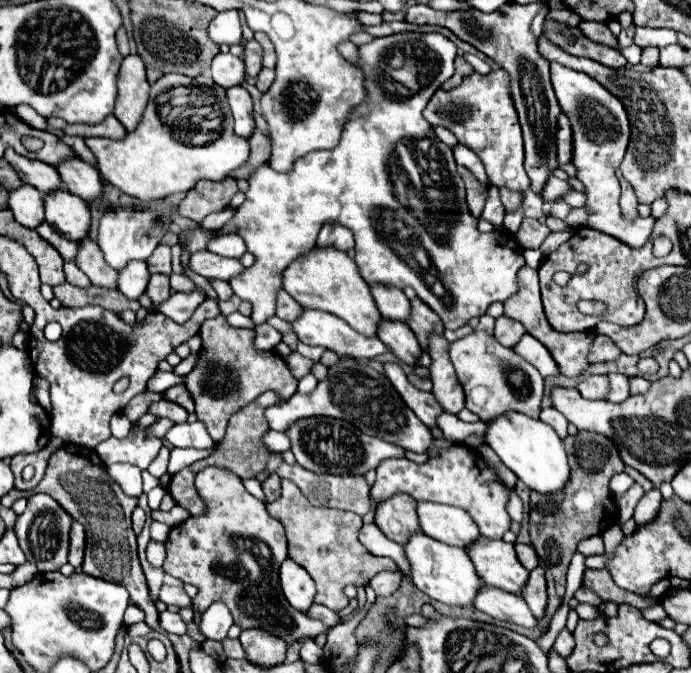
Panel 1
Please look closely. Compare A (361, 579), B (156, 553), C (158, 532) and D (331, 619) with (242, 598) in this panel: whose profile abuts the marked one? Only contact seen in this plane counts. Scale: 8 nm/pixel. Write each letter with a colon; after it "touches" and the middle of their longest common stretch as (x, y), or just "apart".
A: touches (283, 527)
B: touches (165, 555)
C: touches (167, 536)
D: touches (318, 619)

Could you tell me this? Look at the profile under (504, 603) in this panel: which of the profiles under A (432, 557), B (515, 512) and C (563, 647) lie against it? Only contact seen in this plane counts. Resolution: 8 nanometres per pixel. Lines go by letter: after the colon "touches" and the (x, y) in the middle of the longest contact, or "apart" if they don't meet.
A: touches (476, 593)
B: apart
C: apart

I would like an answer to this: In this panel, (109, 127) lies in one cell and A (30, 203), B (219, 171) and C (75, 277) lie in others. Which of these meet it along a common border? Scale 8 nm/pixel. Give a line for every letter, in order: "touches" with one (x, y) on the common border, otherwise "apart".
A: apart
B: touches (107, 137)
C: apart

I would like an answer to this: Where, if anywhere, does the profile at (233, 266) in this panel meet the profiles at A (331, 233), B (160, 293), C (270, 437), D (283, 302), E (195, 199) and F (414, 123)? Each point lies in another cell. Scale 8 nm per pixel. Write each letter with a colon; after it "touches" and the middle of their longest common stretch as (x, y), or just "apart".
A: apart
B: apart
C: apart
D: apart
E: apart
F: touches (237, 275)

